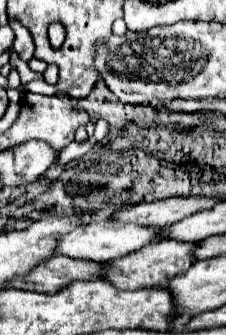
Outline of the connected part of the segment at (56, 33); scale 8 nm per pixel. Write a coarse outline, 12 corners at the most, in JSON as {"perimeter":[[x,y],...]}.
{"perimeter":[[61,23],[49,25],[49,41],[61,47],[65,29]]}

